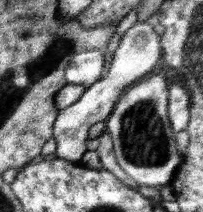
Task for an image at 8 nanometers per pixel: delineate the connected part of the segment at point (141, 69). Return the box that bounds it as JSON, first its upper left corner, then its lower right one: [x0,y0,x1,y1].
[52,20,162,163]

